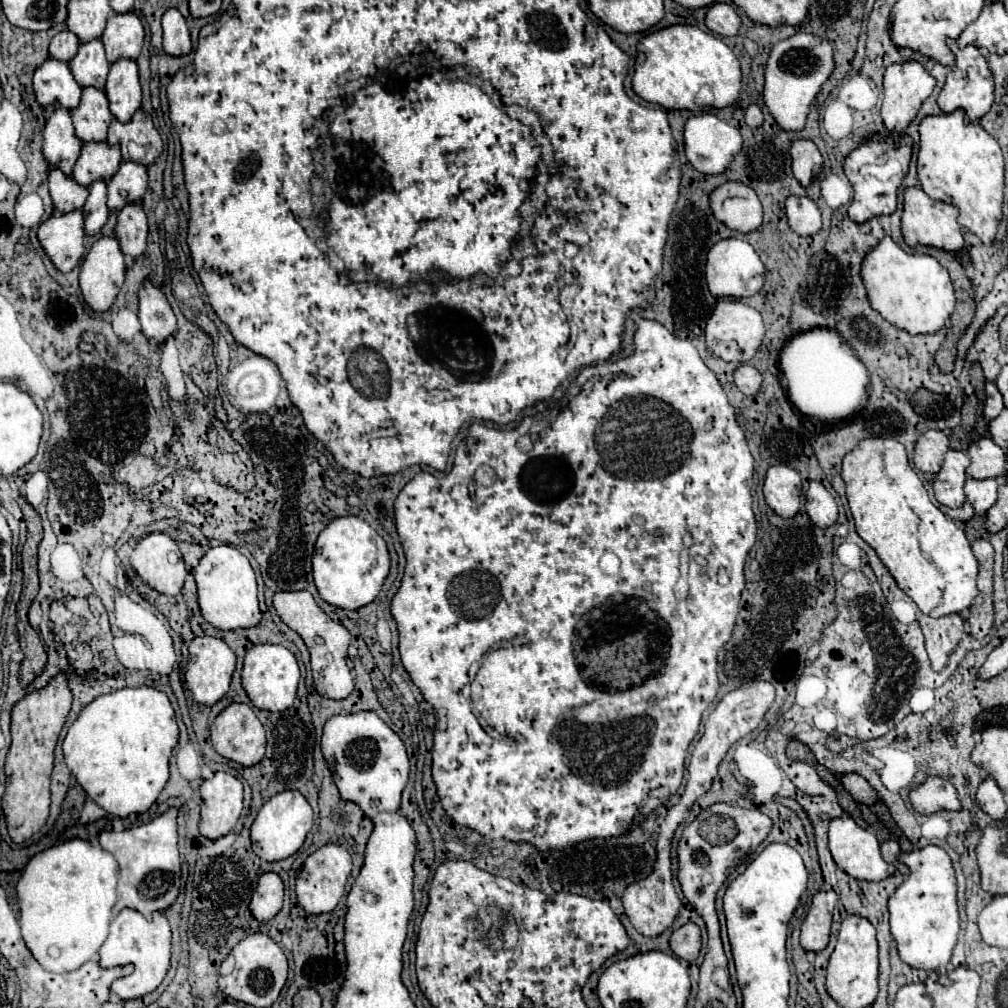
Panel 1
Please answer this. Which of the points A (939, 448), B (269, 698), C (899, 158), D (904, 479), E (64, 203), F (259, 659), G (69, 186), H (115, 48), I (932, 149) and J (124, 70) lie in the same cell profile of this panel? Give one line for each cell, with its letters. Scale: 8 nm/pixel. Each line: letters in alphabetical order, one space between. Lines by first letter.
A
B F
C
D
E G
H
I
J

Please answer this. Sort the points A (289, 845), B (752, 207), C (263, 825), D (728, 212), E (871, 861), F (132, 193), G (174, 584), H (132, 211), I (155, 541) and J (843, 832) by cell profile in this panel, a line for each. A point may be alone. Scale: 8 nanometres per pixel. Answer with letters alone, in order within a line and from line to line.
A C
B D
E J
F
G I
H

